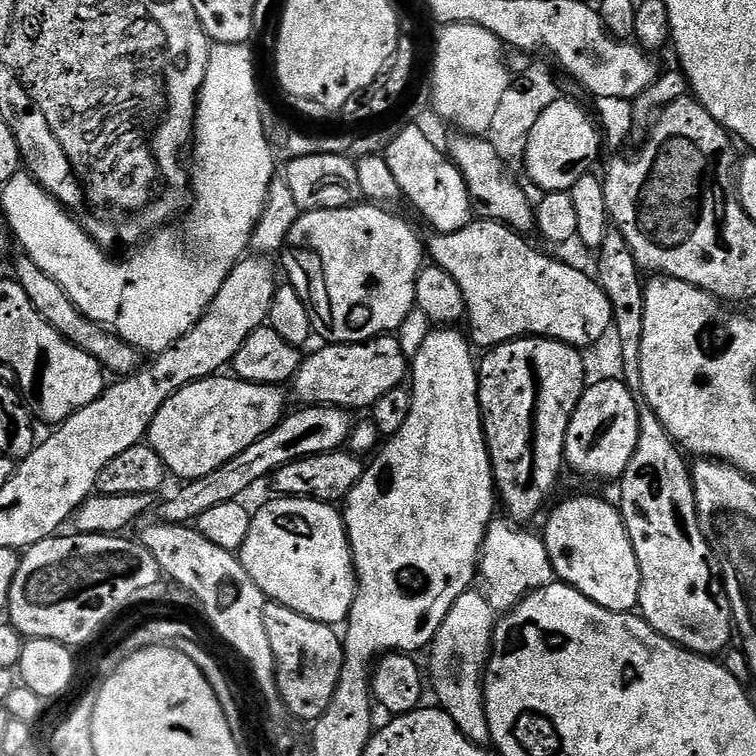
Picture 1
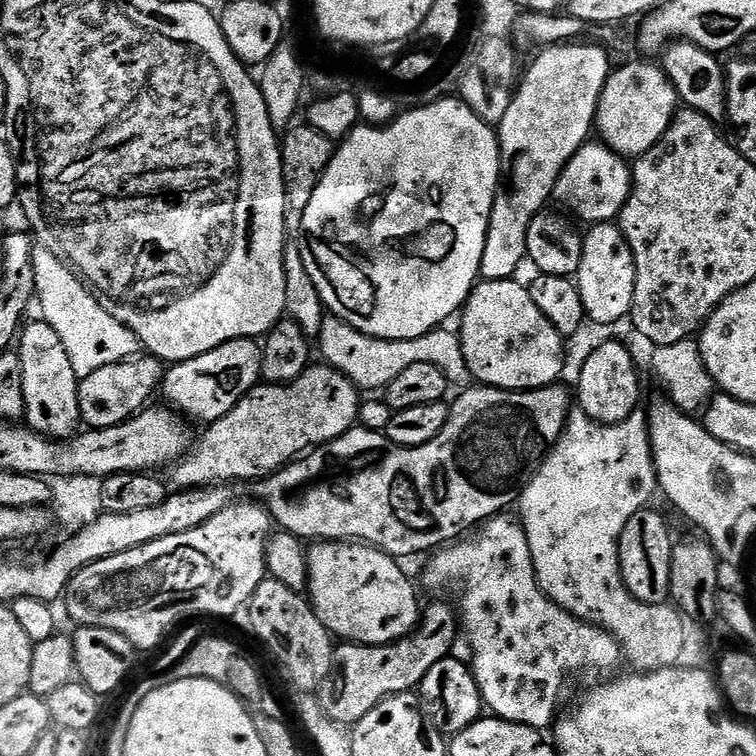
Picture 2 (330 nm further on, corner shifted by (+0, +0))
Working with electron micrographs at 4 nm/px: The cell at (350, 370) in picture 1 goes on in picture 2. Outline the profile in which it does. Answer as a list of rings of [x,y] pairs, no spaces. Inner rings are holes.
[[[320,362],[289,384],[261,382],[236,403],[234,410],[207,425],[194,451],[171,465],[177,489],[232,486],[235,480],[259,482],[309,450],[346,434],[360,420],[361,393],[337,368]]]

